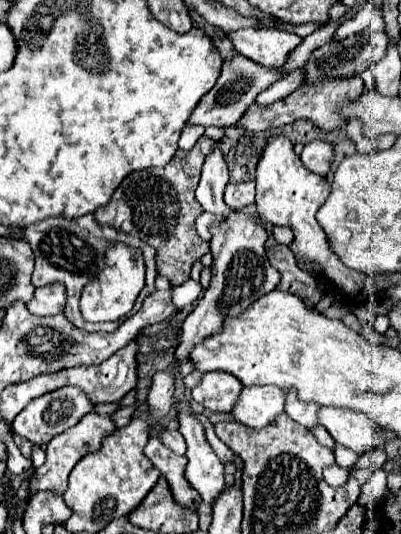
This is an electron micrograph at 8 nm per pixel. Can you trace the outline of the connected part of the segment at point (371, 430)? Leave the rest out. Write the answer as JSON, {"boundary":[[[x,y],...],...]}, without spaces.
{"boundary":[[[329,406],[321,408],[319,418],[337,444],[355,450],[359,456],[383,444],[383,428],[373,424],[373,420],[361,412]]]}

